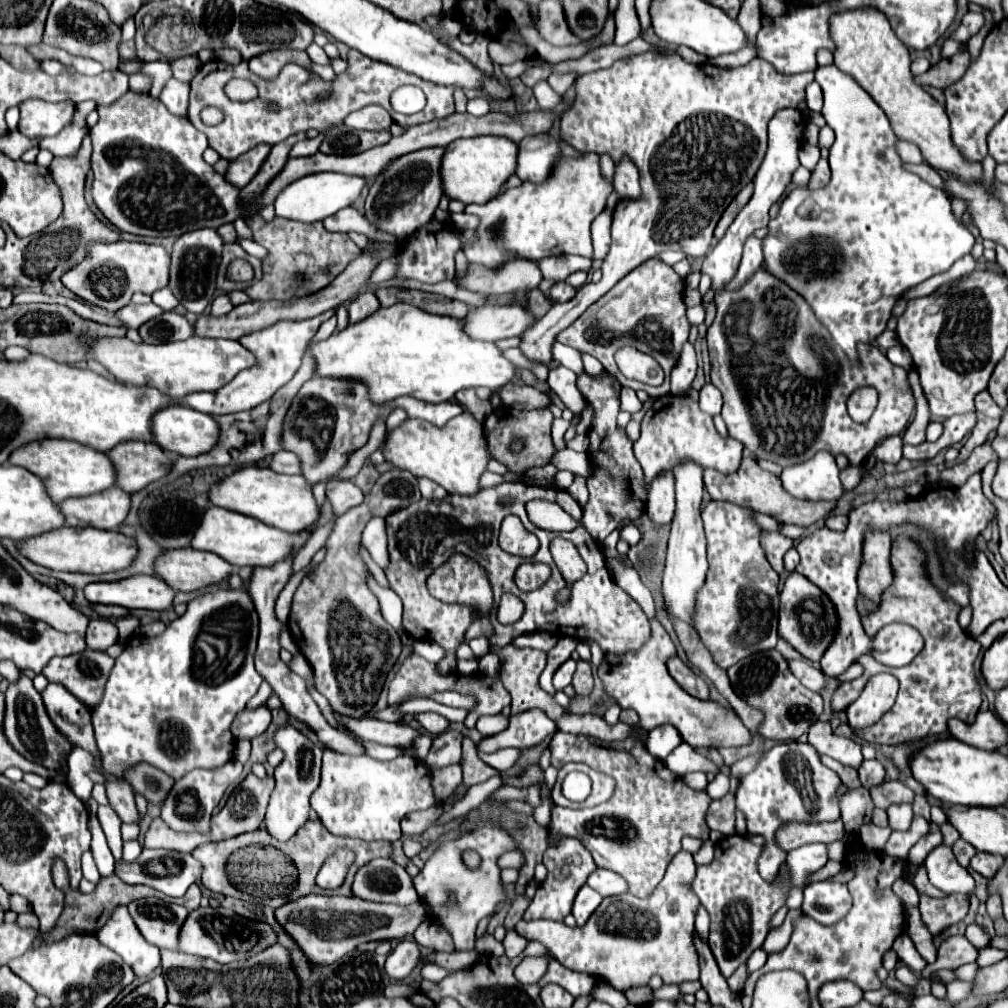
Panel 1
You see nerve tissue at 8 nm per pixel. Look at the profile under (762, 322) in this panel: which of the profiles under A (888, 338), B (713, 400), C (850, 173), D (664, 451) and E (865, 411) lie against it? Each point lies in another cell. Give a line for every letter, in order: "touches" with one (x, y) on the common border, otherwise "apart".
A: touches (879, 347)
B: touches (721, 394)
C: touches (818, 318)
D: touches (737, 440)
E: touches (874, 407)

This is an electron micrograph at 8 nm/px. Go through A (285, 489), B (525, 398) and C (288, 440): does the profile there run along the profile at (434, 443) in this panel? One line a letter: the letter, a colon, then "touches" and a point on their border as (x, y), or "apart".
A: apart
B: apart
C: touches (433, 423)

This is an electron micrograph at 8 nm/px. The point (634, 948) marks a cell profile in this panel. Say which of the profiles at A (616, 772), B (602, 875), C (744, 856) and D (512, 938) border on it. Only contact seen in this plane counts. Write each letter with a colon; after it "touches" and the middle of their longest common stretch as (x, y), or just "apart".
A: touches (658, 884)
B: touches (615, 895)
C: touches (693, 889)
D: touches (521, 935)

